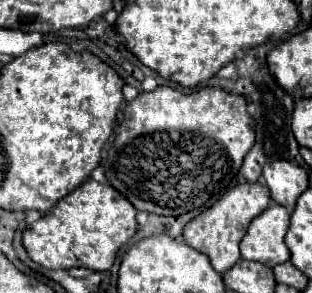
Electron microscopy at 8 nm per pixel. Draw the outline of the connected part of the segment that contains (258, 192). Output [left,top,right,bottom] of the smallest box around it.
[183,182,271,274]

